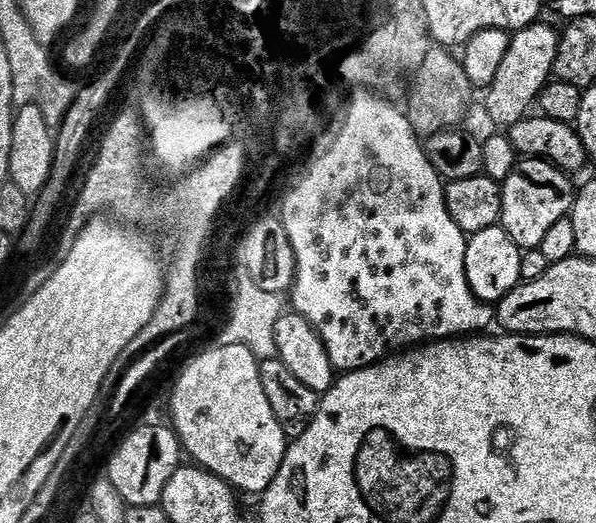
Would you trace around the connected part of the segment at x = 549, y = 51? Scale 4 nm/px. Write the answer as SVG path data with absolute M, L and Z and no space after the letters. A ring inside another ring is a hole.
M534 24L516 31L508 39L507 49L491 84L484 91L485 110L494 127L508 128L526 117L534 109L541 89L551 81L555 56L559 48L559 34L549 26ZM530 109L530 110L529 110ZM502 126L502 127L501 127Z

